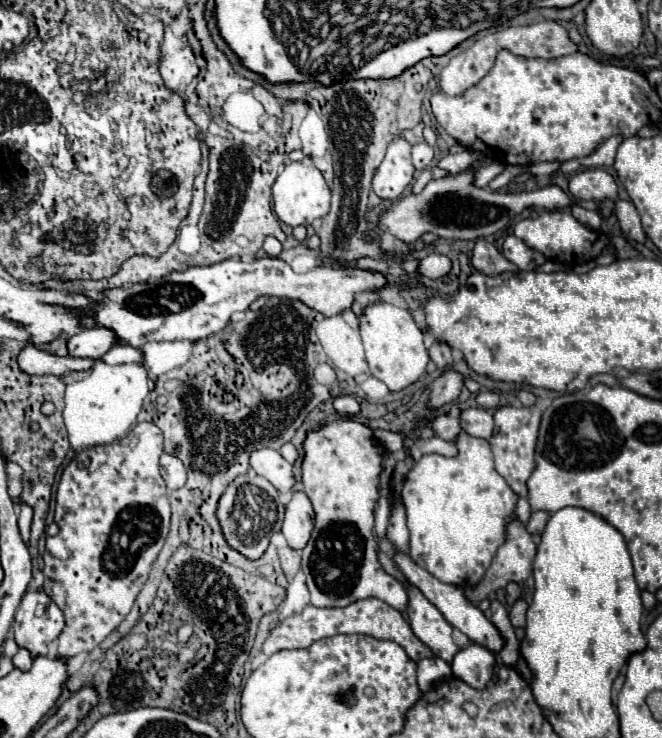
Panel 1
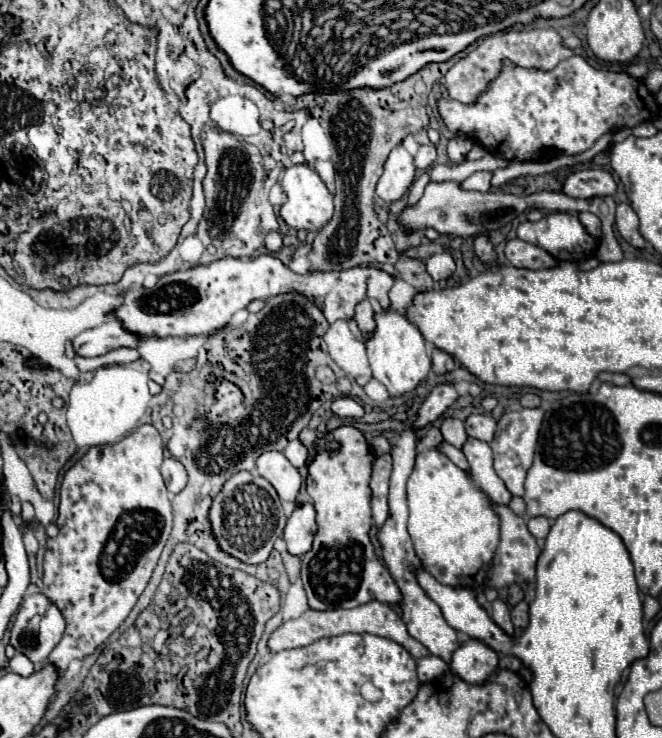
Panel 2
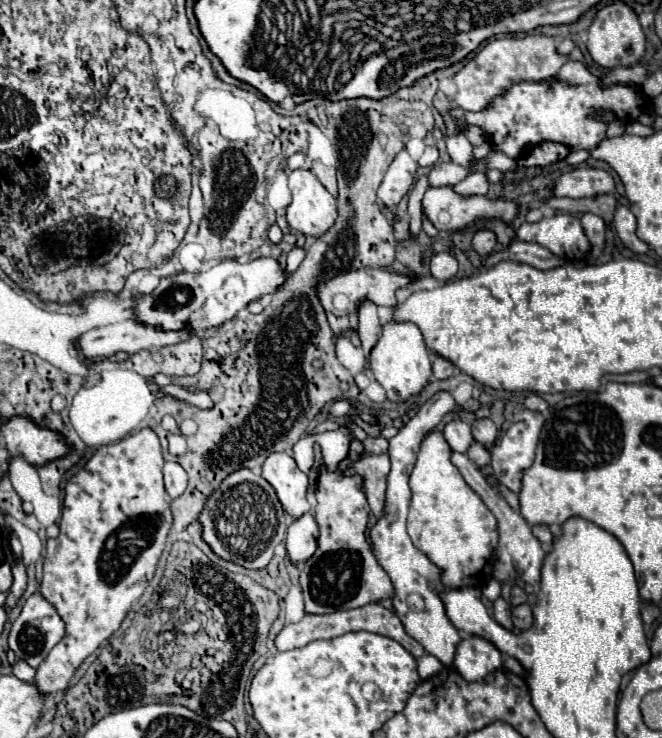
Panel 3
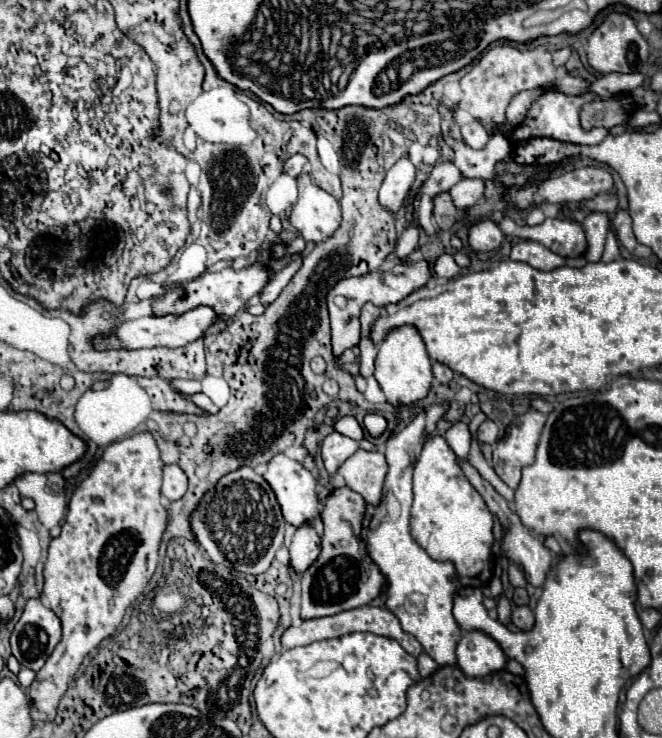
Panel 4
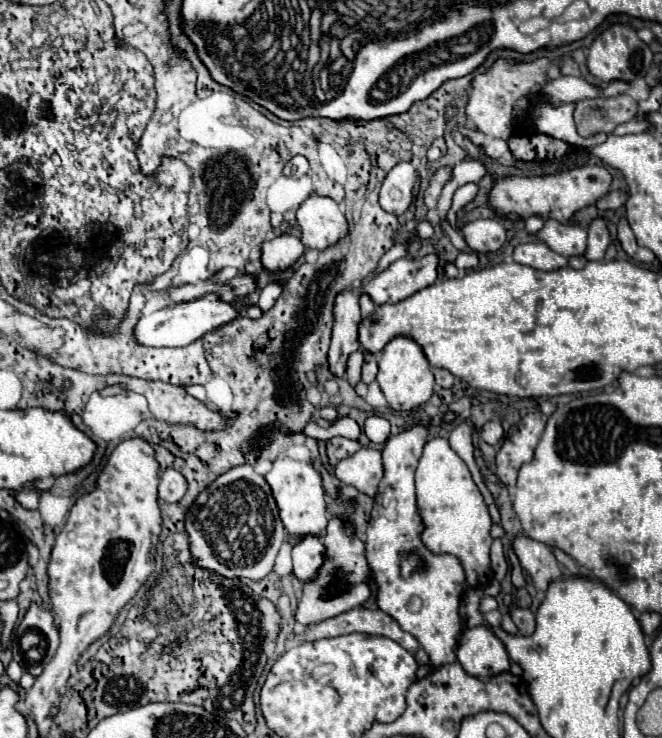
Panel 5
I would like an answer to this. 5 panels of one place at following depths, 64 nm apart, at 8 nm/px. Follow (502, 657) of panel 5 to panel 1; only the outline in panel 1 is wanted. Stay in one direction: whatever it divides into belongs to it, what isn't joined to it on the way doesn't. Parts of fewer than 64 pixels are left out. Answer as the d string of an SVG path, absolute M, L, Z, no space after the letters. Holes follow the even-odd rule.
M472 642L470 646L456 652L452 660L452 672L468 686L484 688L492 678L494 664L496 664L494 654L488 648Z

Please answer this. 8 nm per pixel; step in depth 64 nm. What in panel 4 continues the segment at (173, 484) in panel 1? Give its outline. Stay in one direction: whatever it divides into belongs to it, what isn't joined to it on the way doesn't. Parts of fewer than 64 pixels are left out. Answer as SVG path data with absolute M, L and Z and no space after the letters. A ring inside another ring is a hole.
M170 464L170 466L164 466L164 482L162 482L162 494L168 498L168 500L180 500L180 496L184 496L188 488L188 478L186 474Z

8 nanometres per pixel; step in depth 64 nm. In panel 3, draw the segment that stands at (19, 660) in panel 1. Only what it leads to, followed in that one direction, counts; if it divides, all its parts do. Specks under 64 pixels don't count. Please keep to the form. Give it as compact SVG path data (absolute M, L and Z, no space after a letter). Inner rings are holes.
M18 660L12 670L14 670L14 676L16 676L18 680L26 682L26 684L30 684L30 682L34 680L34 674L36 674L36 670L34 670L32 666L28 666L24 660Z

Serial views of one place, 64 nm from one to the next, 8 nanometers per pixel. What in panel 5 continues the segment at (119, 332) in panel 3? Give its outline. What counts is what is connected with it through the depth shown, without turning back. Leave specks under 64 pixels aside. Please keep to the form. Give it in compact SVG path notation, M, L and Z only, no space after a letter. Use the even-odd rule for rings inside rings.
M212 292L202 298L190 300L190 302L180 302L180 304L162 308L158 312L152 312L148 316L142 316L138 320L138 326L134 328L134 336L144 346L188 346L190 342L202 338L206 332L216 330L238 316L240 316L238 306L234 306L226 300L216 300L216 294Z

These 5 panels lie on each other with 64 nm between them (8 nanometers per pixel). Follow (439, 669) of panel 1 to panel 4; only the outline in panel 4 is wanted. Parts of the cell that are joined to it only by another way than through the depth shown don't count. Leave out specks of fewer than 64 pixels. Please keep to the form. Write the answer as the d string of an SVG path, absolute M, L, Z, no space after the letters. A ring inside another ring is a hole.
M422 652L422 654L418 656L418 670L420 670L420 676L430 676L436 668L438 668L438 664L436 664L426 652Z

